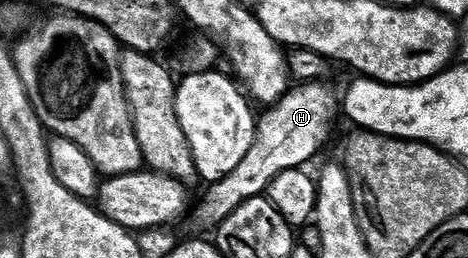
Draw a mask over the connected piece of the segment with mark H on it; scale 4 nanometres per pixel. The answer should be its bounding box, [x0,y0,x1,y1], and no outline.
[201,82,339,226]

